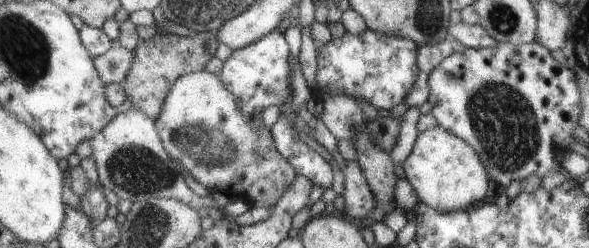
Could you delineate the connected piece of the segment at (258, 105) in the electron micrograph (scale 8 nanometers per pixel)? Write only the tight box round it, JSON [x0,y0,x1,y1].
[218,30,291,116]

